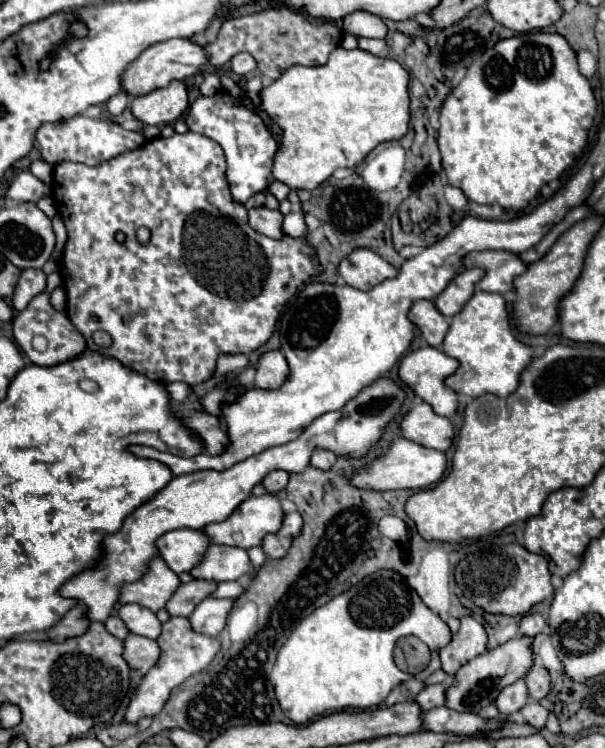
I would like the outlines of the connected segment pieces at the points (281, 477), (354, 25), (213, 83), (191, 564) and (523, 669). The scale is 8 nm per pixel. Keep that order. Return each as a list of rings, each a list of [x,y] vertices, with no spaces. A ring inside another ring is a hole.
[[[272,471],[262,481],[262,485],[266,487],[268,493],[280,493],[286,487],[286,483],[288,483],[288,473],[284,473],[284,471]]]
[[[356,11],[344,17],[344,31],[352,33],[356,37],[376,37],[384,39],[388,33],[388,27],[382,17],[372,15],[368,11]]]
[[[204,73],[204,81],[200,85],[200,93],[202,95],[212,95],[220,91],[220,77],[218,73]]]
[[[176,529],[158,541],[160,557],[176,573],[192,571],[204,559],[208,545],[210,537],[204,531],[196,529]]]
[[[514,637],[504,645],[494,647],[492,651],[482,653],[480,657],[472,659],[470,663],[462,665],[460,671],[456,673],[450,689],[448,689],[448,701],[446,705],[456,711],[468,711],[468,713],[478,713],[482,707],[490,705],[496,701],[498,693],[506,687],[516,683],[518,679],[524,679],[526,673],[534,665],[534,653],[532,653],[532,637]]]

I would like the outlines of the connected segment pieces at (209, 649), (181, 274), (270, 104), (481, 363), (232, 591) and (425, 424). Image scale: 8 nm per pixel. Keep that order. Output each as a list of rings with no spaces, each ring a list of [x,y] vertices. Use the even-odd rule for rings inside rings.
[[[172,617],[162,625],[162,635],[156,639],[160,645],[160,659],[158,663],[148,671],[148,675],[142,679],[138,691],[134,693],[128,709],[126,709],[126,721],[138,723],[142,717],[154,717],[162,711],[164,703],[168,701],[170,693],[182,685],[188,677],[200,673],[206,665],[212,663],[216,653],[220,651],[220,641],[216,637],[208,637],[202,633],[196,633],[190,625],[188,617]]]
[[[174,133],[172,137],[156,137],[146,141],[140,149],[134,149],[132,153],[122,153],[120,157],[114,157],[112,161],[106,161],[104,165],[98,167],[88,167],[82,163],[72,163],[72,161],[60,161],[54,165],[54,183],[52,183],[52,199],[54,205],[66,225],[68,231],[68,241],[66,249],[62,255],[62,279],[64,287],[68,293],[68,307],[66,313],[70,321],[80,329],[84,335],[86,343],[90,349],[100,349],[98,345],[92,343],[92,333],[94,331],[106,331],[112,337],[110,347],[102,347],[102,353],[108,353],[108,357],[116,357],[118,361],[124,361],[124,365],[132,365],[138,373],[148,373],[154,381],[160,383],[172,383],[172,381],[184,381],[188,385],[198,385],[204,383],[216,369],[216,359],[220,353],[252,353],[256,347],[266,343],[276,327],[280,309],[286,305],[286,301],[302,287],[306,281],[310,281],[314,275],[320,273],[320,263],[316,259],[316,251],[304,241],[304,239],[292,239],[284,237],[280,241],[274,241],[270,237],[264,237],[256,233],[248,225],[248,211],[242,203],[236,203],[230,193],[230,185],[226,181],[226,159],[224,151],[220,145],[200,133],[184,133],[178,135]],[[138,227],[148,227],[150,229],[150,241],[142,245],[136,239]],[[122,231],[126,239],[120,243],[116,239],[116,233]],[[96,313],[98,321],[90,319],[90,315]]]
[[[336,47],[326,65],[304,67],[294,65],[286,69],[280,79],[260,91],[262,109],[284,129],[282,145],[274,159],[274,179],[286,183],[290,189],[316,189],[338,167],[356,167],[366,155],[384,141],[400,141],[408,133],[410,73],[394,59],[376,57],[362,49]]]
[[[476,291],[464,309],[452,317],[442,349],[460,361],[460,369],[448,377],[448,385],[452,385],[452,389],[458,393],[470,397],[480,397],[484,393],[508,397],[518,387],[520,375],[530,365],[536,351],[534,347],[514,337],[506,299],[500,293],[486,291]]]
[[[232,581],[232,583],[220,583],[214,595],[216,595],[216,597],[232,597],[232,599],[236,599],[236,597],[240,597],[244,591],[246,591],[246,587],[244,587],[242,581]]]
[[[418,403],[402,421],[402,435],[424,447],[448,451],[454,441],[454,425],[448,417],[440,417],[428,403]]]

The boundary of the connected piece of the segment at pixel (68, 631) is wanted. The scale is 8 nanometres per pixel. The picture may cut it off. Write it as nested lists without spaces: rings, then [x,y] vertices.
[[[76,605],[74,609],[70,609],[66,613],[66,617],[60,619],[58,625],[54,625],[50,631],[48,631],[48,639],[50,641],[64,641],[68,637],[78,637],[78,635],[84,635],[90,627],[90,619],[86,617],[86,607],[82,605]]]

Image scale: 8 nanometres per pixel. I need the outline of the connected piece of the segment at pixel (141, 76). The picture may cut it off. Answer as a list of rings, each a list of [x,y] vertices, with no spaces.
[[[168,39],[162,43],[156,43],[152,47],[148,47],[124,73],[122,77],[122,87],[132,95],[146,95],[154,89],[166,87],[170,81],[186,81],[192,75],[196,75],[196,71],[208,63],[208,53],[204,51],[202,45],[192,43],[190,39]]]

